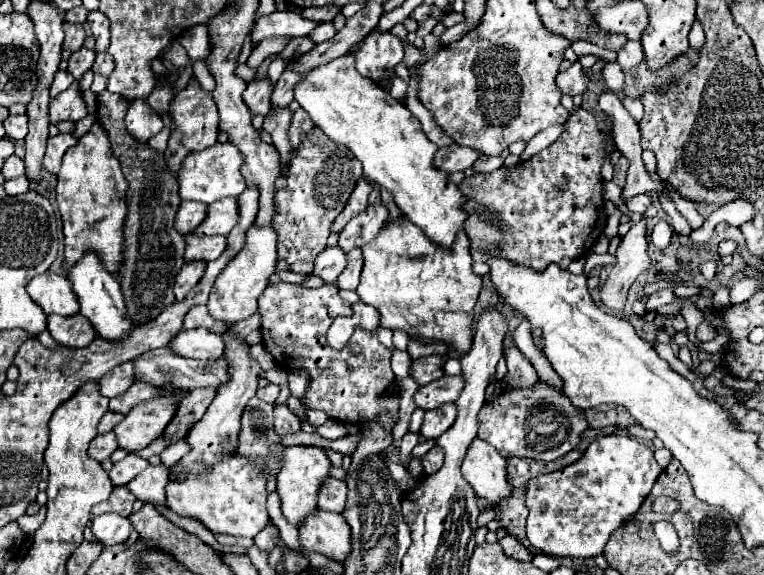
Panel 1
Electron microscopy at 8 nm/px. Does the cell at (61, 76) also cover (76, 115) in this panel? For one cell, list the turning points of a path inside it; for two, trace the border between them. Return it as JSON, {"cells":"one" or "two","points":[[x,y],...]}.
{"cells":"two","points":[[51,99],[54,99],[62,91],[68,89],[75,80]]}

